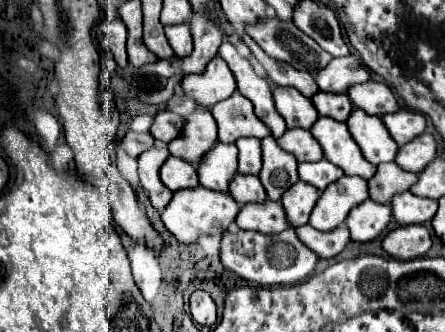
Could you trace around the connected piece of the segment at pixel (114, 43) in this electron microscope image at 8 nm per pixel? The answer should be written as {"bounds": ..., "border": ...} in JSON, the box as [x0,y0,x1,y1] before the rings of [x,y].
{"bounds":[98,17,128,67],"border":[[[104,17],[98,25],[98,43],[102,49],[112,51],[116,63],[120,67],[126,67],[128,59],[126,59],[126,27],[124,23],[114,17]]]}

